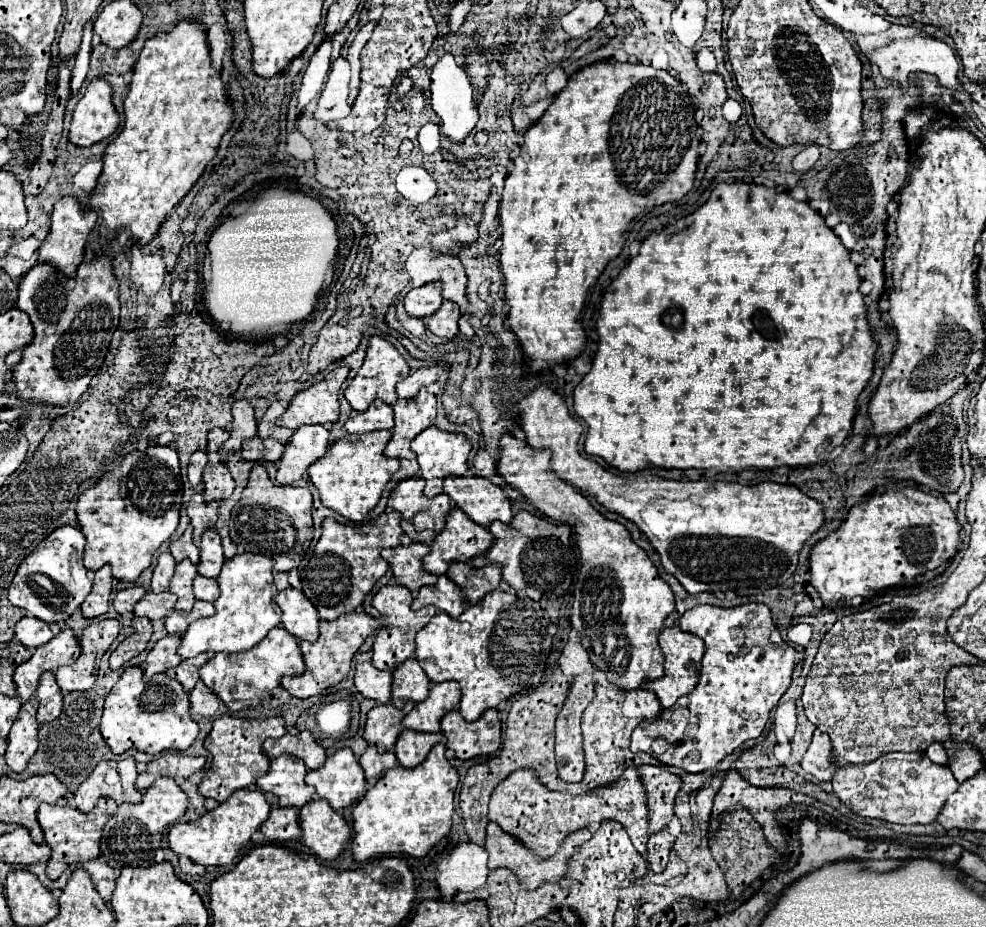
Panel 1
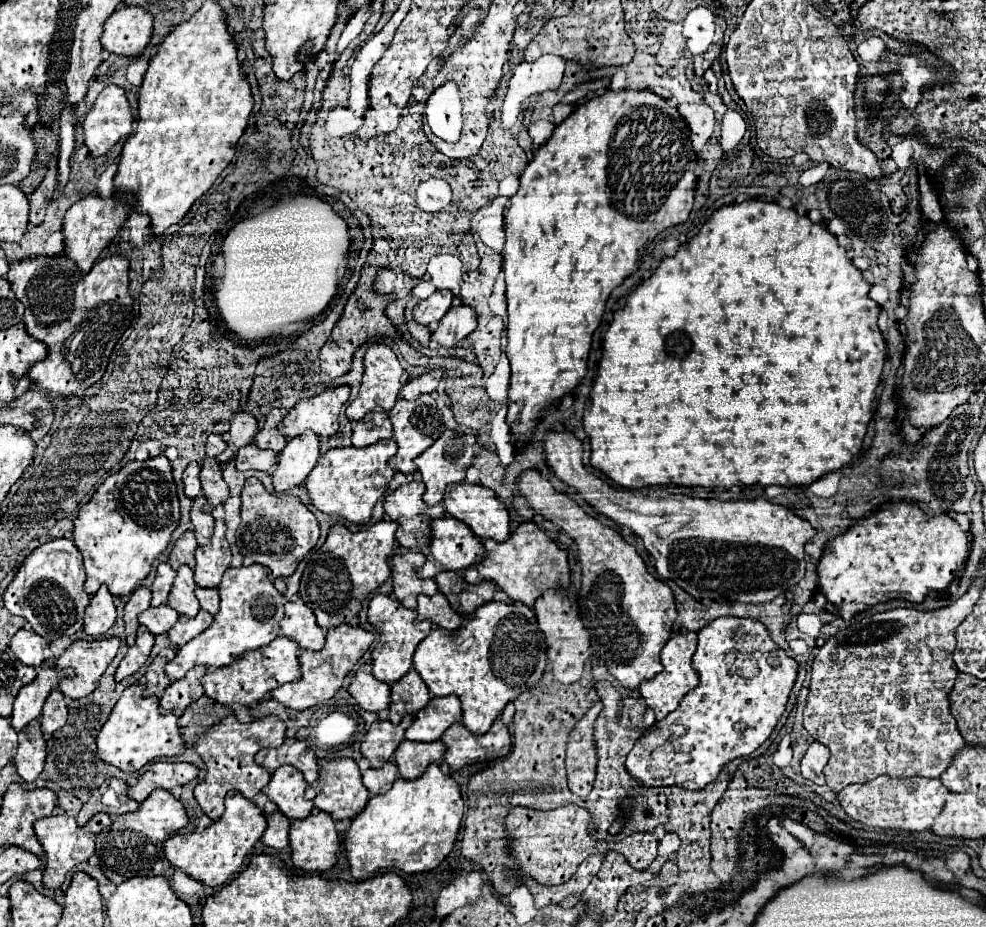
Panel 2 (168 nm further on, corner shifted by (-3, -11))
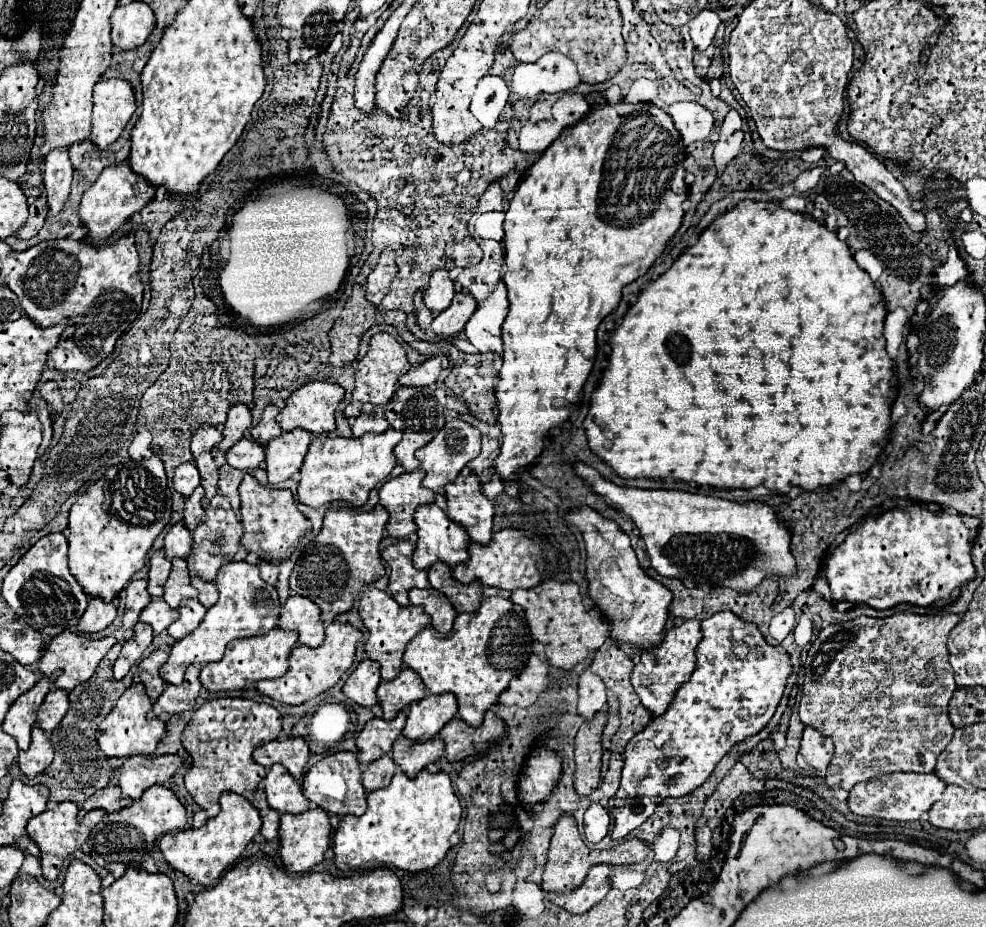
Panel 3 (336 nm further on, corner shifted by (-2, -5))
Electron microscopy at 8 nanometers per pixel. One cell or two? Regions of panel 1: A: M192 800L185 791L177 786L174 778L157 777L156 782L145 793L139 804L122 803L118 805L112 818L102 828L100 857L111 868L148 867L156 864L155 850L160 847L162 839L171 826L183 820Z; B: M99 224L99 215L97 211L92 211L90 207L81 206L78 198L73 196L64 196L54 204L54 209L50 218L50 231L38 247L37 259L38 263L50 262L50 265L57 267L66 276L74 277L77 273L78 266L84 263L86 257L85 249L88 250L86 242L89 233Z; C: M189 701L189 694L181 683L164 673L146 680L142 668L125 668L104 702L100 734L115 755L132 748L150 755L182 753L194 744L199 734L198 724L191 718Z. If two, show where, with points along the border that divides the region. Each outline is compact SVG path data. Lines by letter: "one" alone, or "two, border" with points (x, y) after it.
A: one
B: one
C: one

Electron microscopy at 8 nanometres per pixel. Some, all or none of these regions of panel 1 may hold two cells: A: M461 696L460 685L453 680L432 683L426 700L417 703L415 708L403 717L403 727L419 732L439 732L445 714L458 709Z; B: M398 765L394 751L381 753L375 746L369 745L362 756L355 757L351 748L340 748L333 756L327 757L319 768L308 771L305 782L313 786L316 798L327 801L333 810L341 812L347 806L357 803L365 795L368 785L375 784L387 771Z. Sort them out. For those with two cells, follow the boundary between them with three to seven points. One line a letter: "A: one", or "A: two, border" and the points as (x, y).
A: one
B: two, border (358, 757), (358, 764), (368, 784)

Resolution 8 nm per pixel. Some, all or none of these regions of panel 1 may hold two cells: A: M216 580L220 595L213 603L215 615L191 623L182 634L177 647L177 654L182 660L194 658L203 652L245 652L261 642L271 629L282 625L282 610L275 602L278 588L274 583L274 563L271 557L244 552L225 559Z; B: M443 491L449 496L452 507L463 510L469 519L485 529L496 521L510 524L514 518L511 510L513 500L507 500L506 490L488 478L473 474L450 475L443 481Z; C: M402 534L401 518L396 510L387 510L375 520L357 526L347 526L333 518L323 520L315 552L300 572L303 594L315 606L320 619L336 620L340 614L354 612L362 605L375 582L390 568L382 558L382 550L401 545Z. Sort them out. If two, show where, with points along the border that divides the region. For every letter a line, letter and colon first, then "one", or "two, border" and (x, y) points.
A: one
B: one
C: one

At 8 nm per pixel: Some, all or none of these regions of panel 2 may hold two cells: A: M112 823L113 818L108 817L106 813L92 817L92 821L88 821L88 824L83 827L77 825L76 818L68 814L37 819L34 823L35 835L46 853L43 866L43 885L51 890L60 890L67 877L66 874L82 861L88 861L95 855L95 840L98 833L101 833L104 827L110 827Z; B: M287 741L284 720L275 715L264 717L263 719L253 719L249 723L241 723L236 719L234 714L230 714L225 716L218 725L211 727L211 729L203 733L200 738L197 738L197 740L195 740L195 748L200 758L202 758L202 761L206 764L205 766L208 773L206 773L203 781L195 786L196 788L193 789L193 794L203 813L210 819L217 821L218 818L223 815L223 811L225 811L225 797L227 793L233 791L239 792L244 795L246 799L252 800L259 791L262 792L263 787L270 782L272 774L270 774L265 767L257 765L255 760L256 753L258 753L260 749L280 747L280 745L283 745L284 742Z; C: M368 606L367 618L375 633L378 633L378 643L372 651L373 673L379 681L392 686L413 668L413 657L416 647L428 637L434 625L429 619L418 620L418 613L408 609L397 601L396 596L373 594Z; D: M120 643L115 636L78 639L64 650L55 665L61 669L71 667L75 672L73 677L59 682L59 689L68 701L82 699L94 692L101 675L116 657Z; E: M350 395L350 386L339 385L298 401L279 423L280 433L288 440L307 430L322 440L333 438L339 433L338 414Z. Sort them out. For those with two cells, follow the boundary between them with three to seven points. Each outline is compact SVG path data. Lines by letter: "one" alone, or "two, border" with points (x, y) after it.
A: one
B: one
C: one
D: one
E: one

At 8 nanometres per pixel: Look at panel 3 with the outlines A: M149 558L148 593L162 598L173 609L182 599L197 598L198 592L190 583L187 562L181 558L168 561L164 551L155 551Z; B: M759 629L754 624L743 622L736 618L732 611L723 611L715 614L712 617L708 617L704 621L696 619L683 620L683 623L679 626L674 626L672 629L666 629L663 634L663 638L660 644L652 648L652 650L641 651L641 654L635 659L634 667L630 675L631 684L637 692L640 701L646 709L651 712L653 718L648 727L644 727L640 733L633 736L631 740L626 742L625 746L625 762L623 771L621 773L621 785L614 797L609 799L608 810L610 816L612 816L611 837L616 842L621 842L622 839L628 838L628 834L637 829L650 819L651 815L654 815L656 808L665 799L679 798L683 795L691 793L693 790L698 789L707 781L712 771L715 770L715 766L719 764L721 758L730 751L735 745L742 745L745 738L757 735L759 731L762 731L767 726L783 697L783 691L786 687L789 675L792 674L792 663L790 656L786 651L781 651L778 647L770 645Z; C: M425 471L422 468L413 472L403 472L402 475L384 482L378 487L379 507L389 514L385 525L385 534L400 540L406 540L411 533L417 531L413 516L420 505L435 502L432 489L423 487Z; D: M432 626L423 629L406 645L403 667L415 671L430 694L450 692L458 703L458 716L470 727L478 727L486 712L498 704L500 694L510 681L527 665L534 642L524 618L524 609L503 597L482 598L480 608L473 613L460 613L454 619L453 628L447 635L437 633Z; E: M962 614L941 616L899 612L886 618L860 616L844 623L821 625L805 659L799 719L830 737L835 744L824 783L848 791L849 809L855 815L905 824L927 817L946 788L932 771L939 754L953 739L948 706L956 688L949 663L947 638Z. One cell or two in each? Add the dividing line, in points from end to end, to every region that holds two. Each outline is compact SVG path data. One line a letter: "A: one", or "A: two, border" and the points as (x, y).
A: two, border (172, 561), (171, 570), (162, 586), (162, 598)
B: two, border (700, 621), (702, 636), (694, 650), (694, 669), (676, 689), (662, 714), (653, 717)
C: one
D: one
E: two, border (932, 772), (890, 772), (857, 782), (848, 791)

